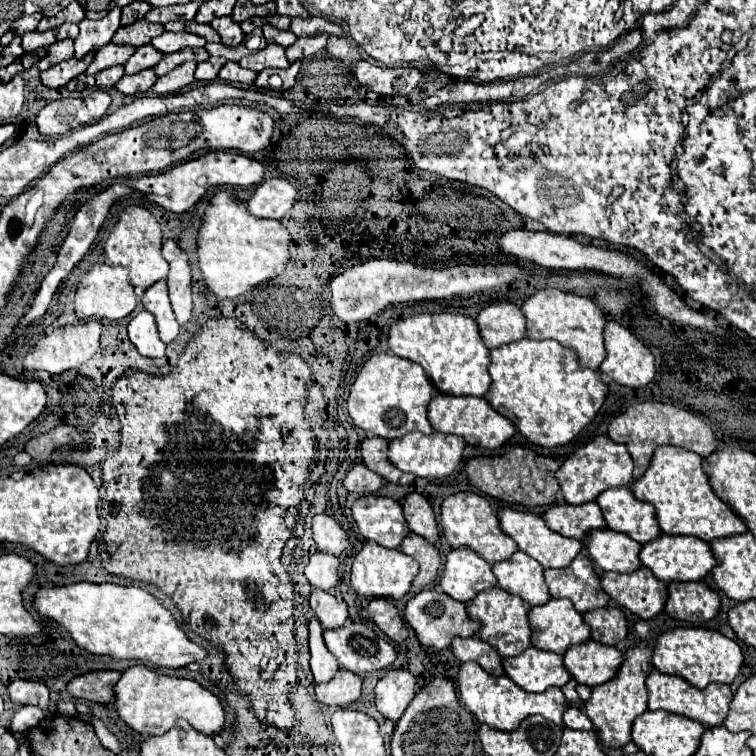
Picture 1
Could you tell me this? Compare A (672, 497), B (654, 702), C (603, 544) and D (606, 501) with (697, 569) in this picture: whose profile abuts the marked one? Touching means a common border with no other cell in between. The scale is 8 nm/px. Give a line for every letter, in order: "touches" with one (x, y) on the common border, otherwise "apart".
A: touches (686, 535)
B: apart
C: touches (639, 556)
D: touches (652, 539)

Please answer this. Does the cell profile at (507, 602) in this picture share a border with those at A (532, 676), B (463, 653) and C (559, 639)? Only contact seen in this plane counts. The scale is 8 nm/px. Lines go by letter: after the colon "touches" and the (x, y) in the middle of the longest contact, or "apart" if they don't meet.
A: touches (519, 654)
B: touches (491, 645)
C: touches (530, 626)

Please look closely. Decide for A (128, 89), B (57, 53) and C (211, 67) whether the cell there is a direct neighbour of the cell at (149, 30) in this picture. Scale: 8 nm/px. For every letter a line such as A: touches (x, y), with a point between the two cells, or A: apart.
A: apart
B: apart
C: apart

